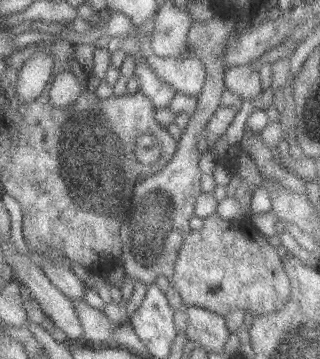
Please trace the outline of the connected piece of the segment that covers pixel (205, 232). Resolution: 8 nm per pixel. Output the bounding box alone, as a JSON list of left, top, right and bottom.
[167,214,289,317]

